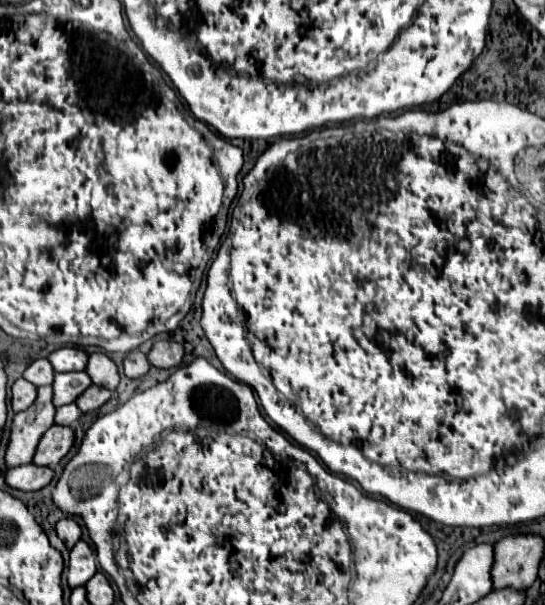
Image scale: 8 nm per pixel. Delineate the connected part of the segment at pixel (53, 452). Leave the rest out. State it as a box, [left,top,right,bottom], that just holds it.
[33,425,75,465]

